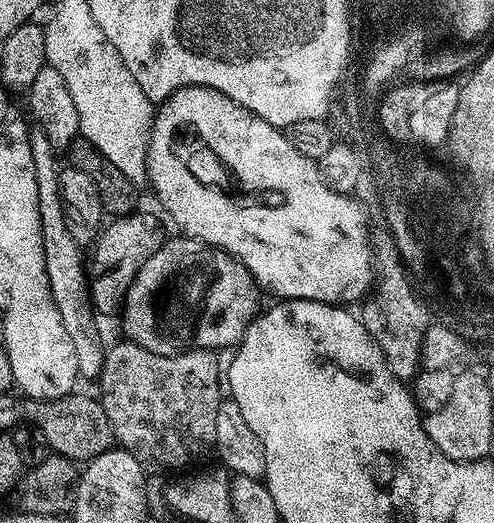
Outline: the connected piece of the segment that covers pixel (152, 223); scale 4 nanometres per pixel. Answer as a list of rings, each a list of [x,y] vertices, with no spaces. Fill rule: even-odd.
[[[141,212],[118,216],[100,230],[95,241],[97,254],[91,257],[91,297],[94,302],[120,302],[131,287],[135,275],[139,275],[143,263],[147,263],[147,259],[151,259],[151,255],[155,255],[155,251],[159,251],[159,247],[165,244],[167,232],[161,226],[160,219],[153,213]]]

